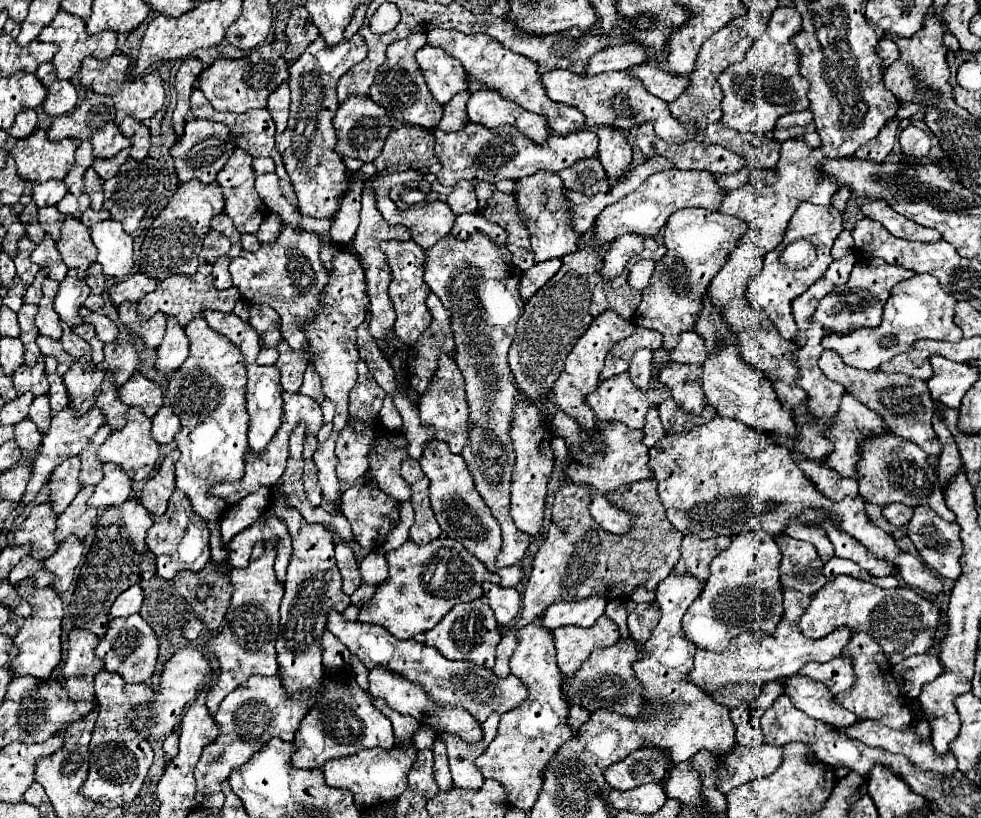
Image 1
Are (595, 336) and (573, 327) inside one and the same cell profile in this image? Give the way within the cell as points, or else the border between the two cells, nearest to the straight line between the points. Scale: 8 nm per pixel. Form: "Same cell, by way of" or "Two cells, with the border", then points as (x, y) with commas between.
Two cells, with the border (568, 355), (573, 350), (573, 346), (578, 342), (578, 339), (587, 331), (591, 322), (598, 318), (599, 314), (604, 314), (605, 311)

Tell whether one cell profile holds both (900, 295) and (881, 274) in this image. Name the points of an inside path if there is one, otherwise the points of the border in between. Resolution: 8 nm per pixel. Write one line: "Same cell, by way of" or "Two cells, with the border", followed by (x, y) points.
Two cells, with the border (826, 332), (846, 332), (851, 330), (852, 327), (877, 327), (881, 323), (884, 307), (891, 295), (891, 290), (897, 284), (912, 278), (916, 273)

